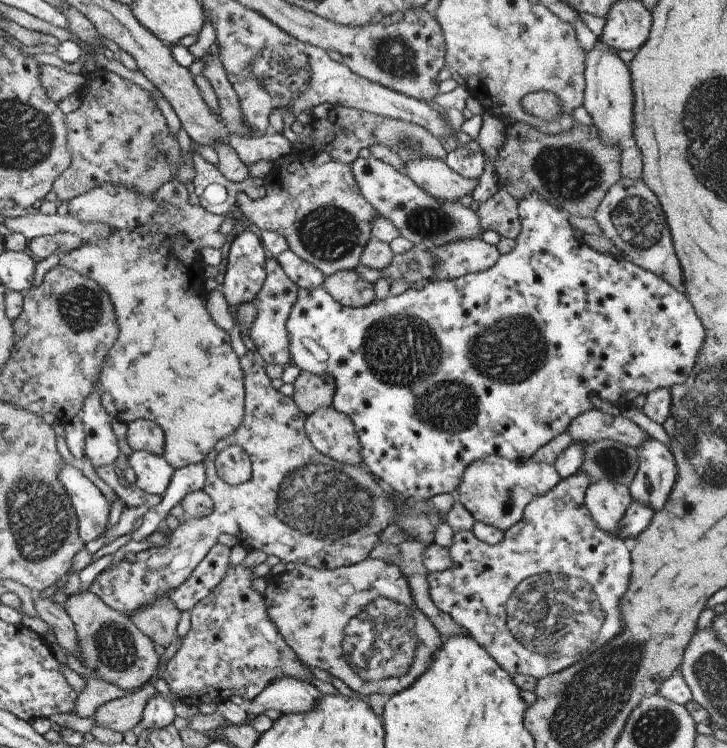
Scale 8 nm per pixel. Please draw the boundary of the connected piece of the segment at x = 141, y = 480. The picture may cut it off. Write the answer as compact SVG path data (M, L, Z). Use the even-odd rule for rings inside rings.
M131 451L127 464L135 472L135 486L149 494L163 494L174 468L162 456L145 451Z

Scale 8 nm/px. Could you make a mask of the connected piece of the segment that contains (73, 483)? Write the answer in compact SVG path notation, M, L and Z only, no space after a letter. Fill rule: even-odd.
M65 463L59 468L57 480L61 482L71 500L78 520L78 535L81 542L85 545L93 542L107 529L109 502L103 498L97 486L71 464Z

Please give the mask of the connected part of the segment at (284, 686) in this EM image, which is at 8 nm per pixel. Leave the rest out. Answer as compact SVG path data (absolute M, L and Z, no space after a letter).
M288 676L275 678L273 682L269 682L269 686L265 686L255 698L252 698L251 702L245 704L245 720L235 726L249 724L250 720L263 714L265 710L277 710L282 714L311 712L321 696L321 692L303 680Z

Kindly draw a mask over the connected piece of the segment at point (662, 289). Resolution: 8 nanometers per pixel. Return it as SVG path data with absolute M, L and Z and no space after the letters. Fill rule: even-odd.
M527 191L525 198L517 201L520 231L513 248L499 255L497 262L484 271L465 274L455 280L428 281L421 290L409 290L396 296L375 300L363 307L349 308L335 302L322 286L315 290L298 288L295 302L285 320L285 332L290 364L311 374L327 374L334 382L330 406L349 416L359 441L363 464L380 483L404 498L428 500L443 492L454 494L463 476L465 466L485 456L499 456L509 462L526 460L547 441L561 434L569 422L579 414L605 401L618 406L625 400L645 396L652 390L670 389L684 383L703 346L704 328L695 316L687 297L669 286L660 276L651 274L621 257L600 253L576 239L566 219L566 213L551 206L547 200Z

